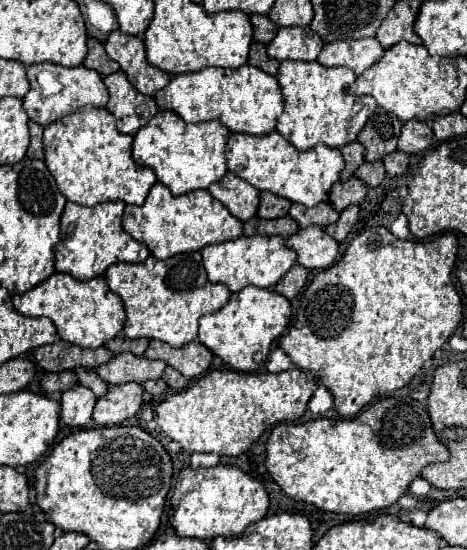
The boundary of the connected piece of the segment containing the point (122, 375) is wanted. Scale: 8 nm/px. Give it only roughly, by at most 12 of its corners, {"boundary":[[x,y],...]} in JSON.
{"boundary":[[124,352],[96,372],[108,384],[160,380],[166,362]]}

